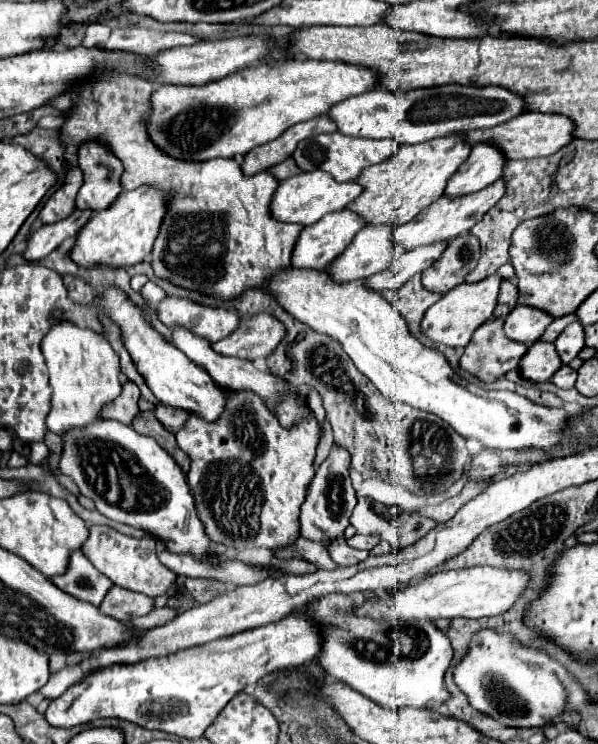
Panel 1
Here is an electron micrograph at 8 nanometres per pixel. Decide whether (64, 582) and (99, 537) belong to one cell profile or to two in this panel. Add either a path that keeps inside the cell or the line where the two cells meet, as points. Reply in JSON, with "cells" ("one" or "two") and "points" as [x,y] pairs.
{"cells":"two","points":[[80,550],[102,574],[105,574],[112,580],[113,585]]}

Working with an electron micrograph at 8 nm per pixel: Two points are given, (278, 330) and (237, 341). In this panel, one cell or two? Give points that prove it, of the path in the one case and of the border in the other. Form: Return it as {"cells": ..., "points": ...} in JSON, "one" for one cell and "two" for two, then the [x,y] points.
{"cells":"one","points":[[268,341]]}

